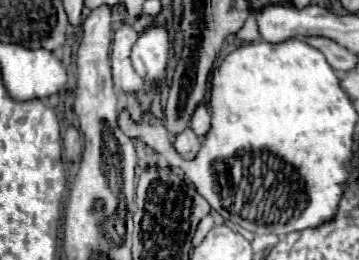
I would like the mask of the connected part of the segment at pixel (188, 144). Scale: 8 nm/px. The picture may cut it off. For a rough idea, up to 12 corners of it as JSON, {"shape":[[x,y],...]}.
{"shape":[[192,128],[176,134],[172,146],[184,160],[200,150],[200,138]]}

